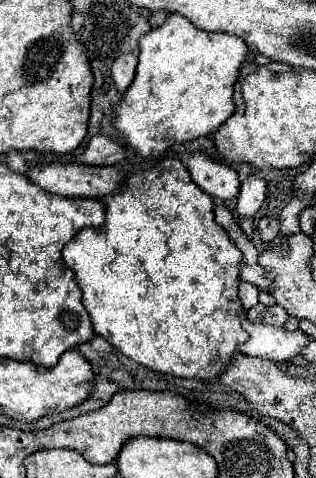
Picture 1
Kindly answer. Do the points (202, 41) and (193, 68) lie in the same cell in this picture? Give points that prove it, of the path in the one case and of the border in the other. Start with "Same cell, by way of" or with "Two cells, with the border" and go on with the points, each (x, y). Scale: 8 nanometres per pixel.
Same cell, by way of (194, 68)

